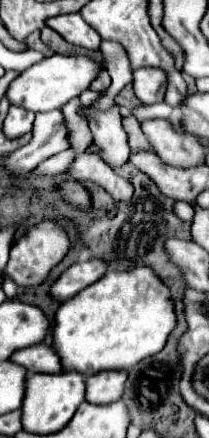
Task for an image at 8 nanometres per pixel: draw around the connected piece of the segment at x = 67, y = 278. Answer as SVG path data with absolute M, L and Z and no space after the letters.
M88 259L88 261L74 263L52 285L52 297L60 301L74 297L84 287L96 283L106 273L106 269L108 269L108 263L104 259Z

